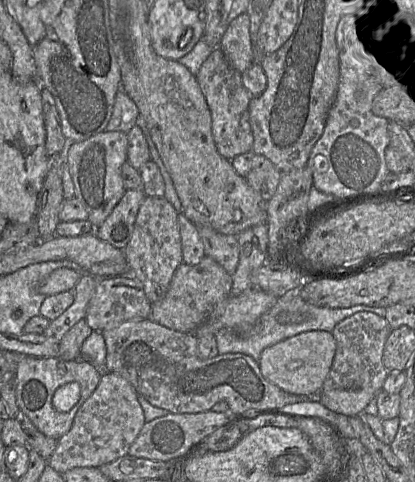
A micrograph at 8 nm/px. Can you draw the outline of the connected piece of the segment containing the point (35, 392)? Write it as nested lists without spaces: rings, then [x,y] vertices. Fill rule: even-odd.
[[[22,355],[16,372],[17,404],[40,432],[59,440],[71,429],[76,413],[93,394],[100,382],[100,378],[100,370],[87,359],[66,361],[60,357]],[[70,382],[76,382],[80,385],[80,399],[69,412],[59,412],[54,408],[56,390]]]

